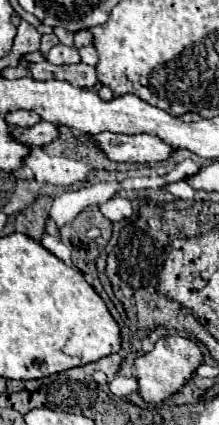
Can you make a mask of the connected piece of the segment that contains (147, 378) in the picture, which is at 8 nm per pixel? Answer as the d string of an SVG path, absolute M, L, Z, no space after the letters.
M162 336L154 344L154 348L140 358L136 358L134 368L136 368L136 378L138 378L138 392L146 402L160 402L180 390L184 382L194 374L196 366L202 362L202 350L198 348L196 342L184 336Z

